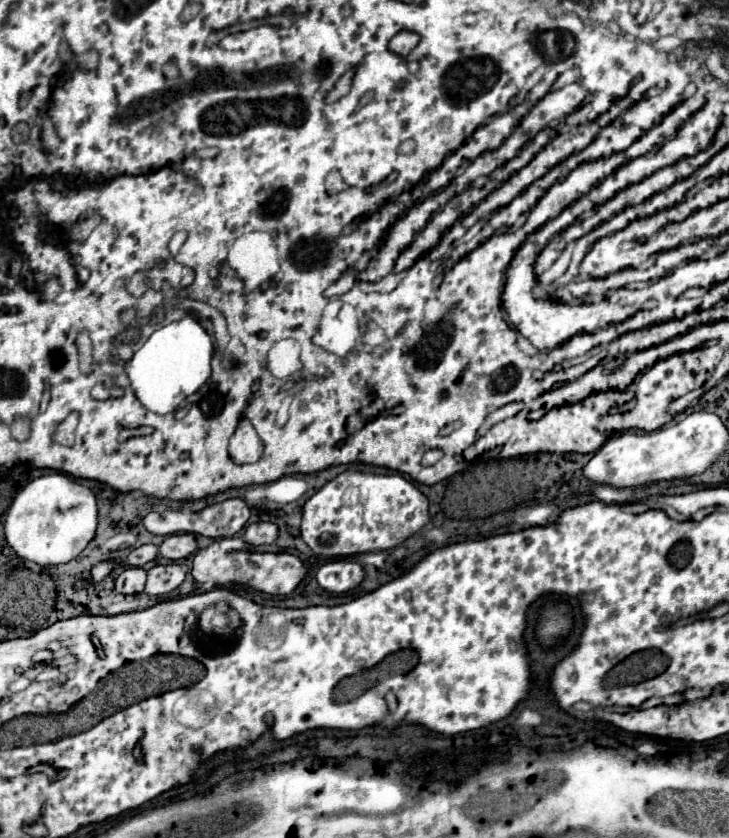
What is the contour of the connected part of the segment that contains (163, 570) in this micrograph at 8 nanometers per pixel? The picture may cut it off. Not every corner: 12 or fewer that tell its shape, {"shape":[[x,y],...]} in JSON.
{"shape":[[180,564],[148,570],[144,594],[162,596],[178,588],[186,578]]}

